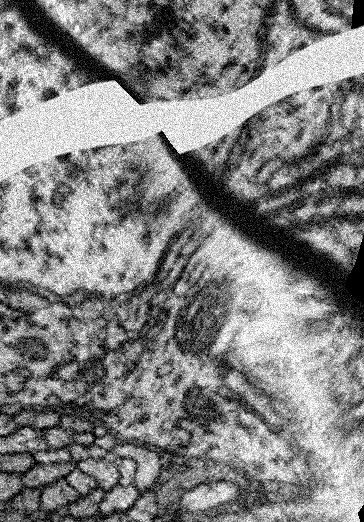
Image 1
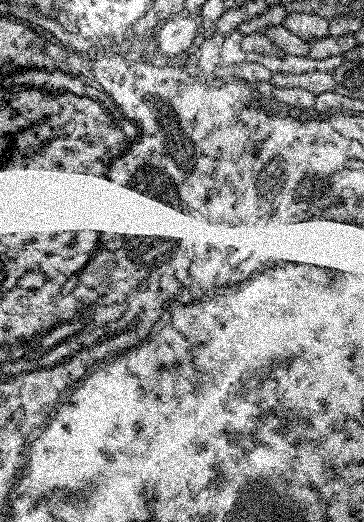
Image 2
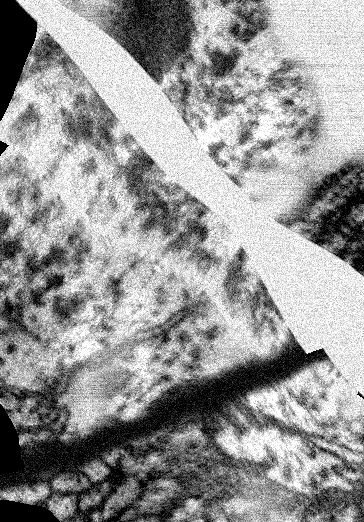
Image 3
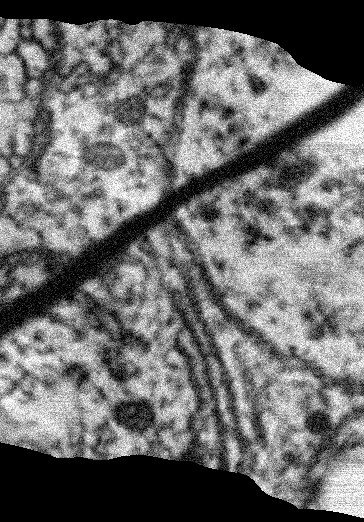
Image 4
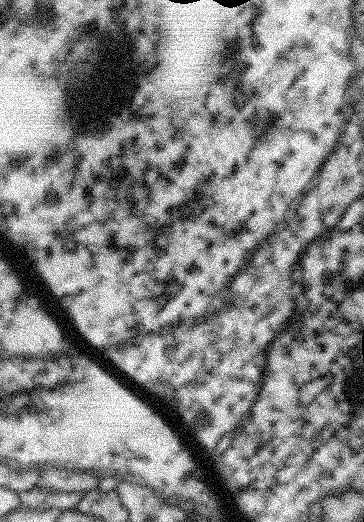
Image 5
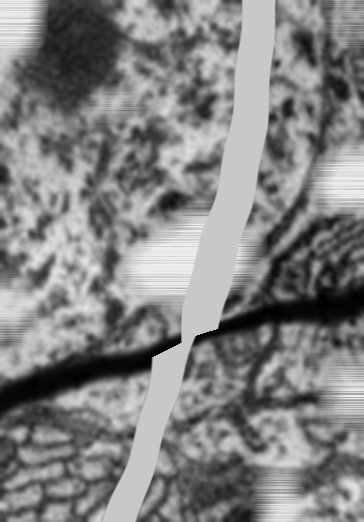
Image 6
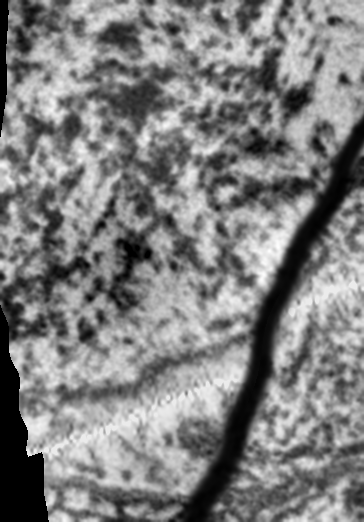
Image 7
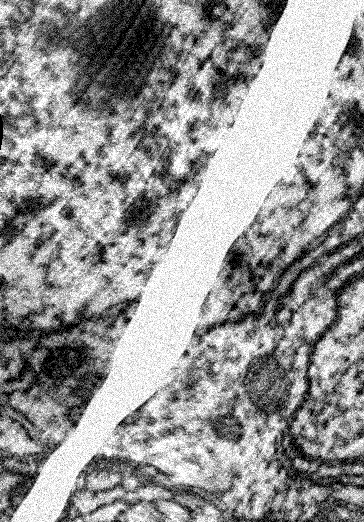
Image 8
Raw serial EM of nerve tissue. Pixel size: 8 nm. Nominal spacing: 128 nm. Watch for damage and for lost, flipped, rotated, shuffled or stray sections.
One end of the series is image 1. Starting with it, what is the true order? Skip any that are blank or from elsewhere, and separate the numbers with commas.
1, 4, 2, 8, 6, 3, 5, 7

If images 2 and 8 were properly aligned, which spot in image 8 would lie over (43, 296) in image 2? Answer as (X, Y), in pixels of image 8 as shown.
(360, 303)

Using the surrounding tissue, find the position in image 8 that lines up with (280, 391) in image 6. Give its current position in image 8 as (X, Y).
(307, 450)

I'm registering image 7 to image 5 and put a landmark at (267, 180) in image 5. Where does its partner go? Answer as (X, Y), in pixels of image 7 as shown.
(318, 165)

